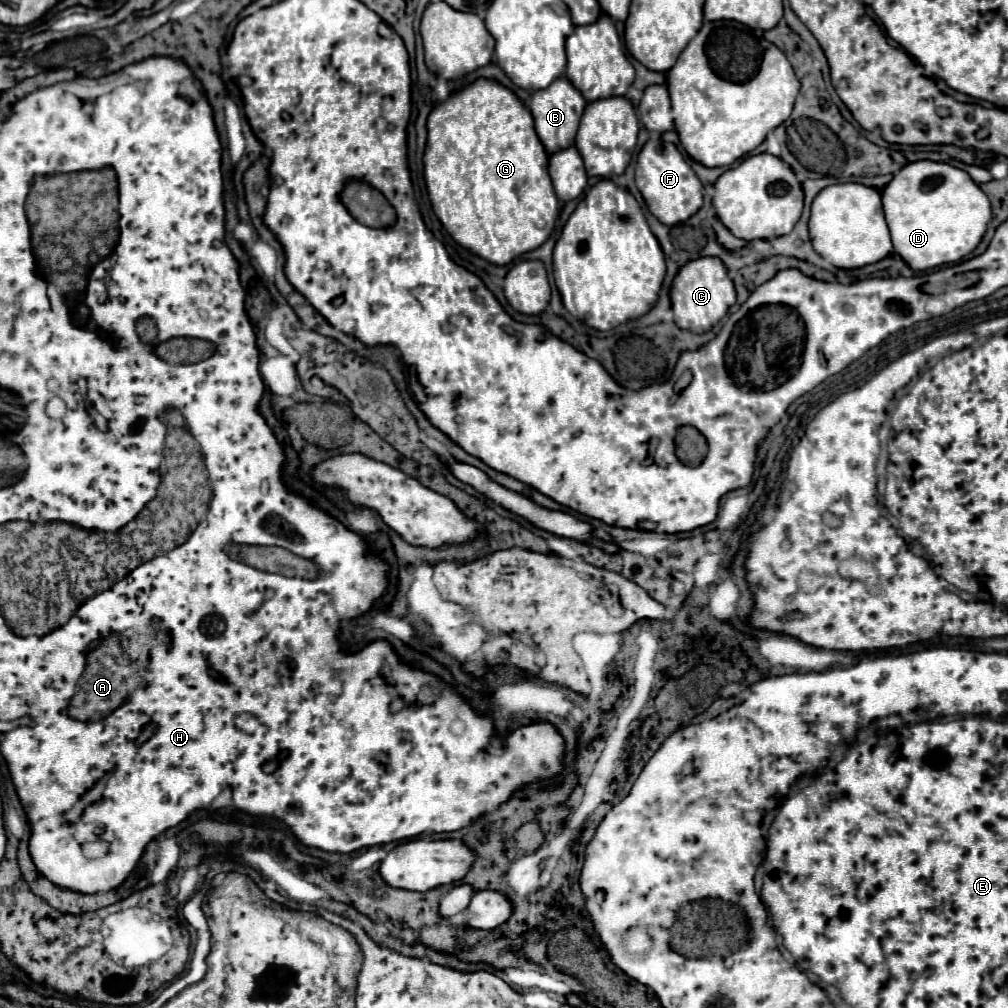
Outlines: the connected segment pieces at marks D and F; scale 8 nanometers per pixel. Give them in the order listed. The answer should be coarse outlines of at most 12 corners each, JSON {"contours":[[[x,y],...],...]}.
{"contours":[[[945,162],[903,166],[881,196],[913,270],[977,248],[991,204]],[[651,134],[635,184],[667,226],[691,218],[703,186],[677,146]]]}

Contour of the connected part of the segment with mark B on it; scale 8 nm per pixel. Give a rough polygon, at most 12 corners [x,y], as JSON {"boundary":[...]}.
{"boundary":[[565,76],[531,96],[549,154],[575,142],[585,98]]}

